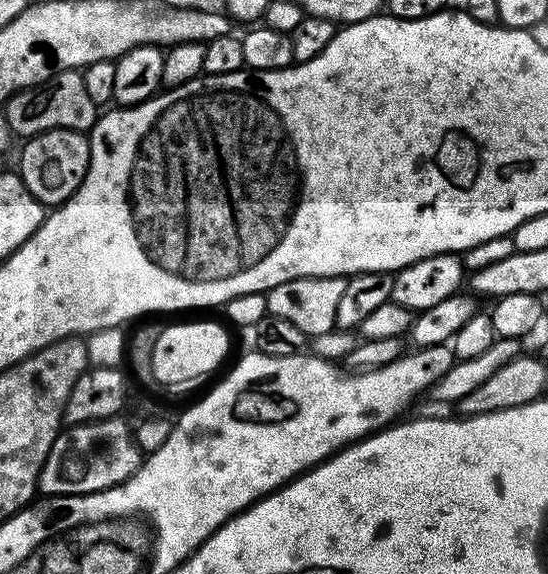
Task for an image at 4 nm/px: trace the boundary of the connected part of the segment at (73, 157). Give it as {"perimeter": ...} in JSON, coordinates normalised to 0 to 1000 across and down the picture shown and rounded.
{"perimeter":[[[104,225],[58,235],[44,249],[49,251],[35,270],[31,303],[40,308],[46,329],[53,329],[68,352],[86,364],[99,364],[131,347],[162,294],[166,251],[161,237],[150,228]]]}

